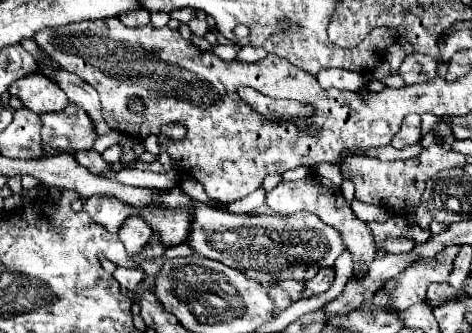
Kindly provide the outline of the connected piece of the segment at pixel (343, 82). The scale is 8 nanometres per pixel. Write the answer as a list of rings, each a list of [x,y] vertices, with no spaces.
[[[329,68],[321,70],[317,74],[319,84],[327,88],[339,88],[339,90],[361,90],[365,86],[365,80],[361,74],[351,72],[351,70],[341,70],[341,68]]]

